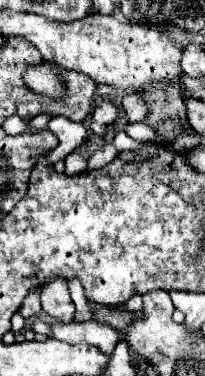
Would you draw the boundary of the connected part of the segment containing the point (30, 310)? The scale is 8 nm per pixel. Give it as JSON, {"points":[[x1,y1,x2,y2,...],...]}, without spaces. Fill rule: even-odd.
{"points":[[37,288,37,290,33,290,27,298,25,298,25,302,23,302,23,306,21,306,21,316,23,318,33,318,35,314,39,314,41,312,41,304,39,304,39,292,41,292,41,288]]}

